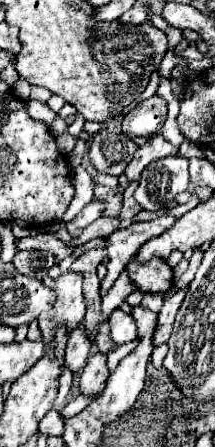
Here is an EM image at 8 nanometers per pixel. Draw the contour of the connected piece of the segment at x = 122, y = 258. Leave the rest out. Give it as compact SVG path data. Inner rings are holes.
M162 215L156 217L152 221L144 221L144 223L134 223L128 229L118 229L114 231L106 243L108 243L108 259L110 263L106 277L100 283L100 295L104 291L108 291L108 287L112 287L112 283L120 277L120 271L124 271L126 263L138 253L138 249L152 237L162 235L164 231L168 231L172 225L176 223L174 215Z

